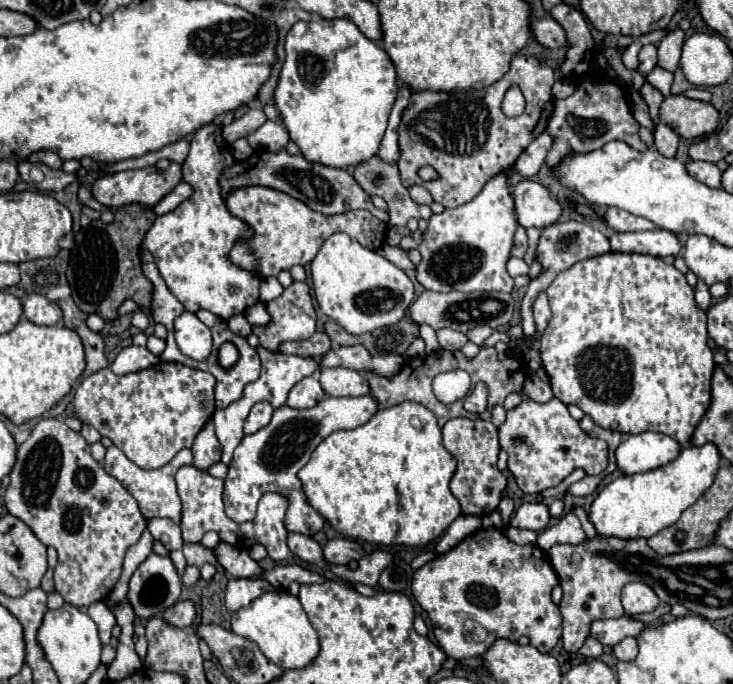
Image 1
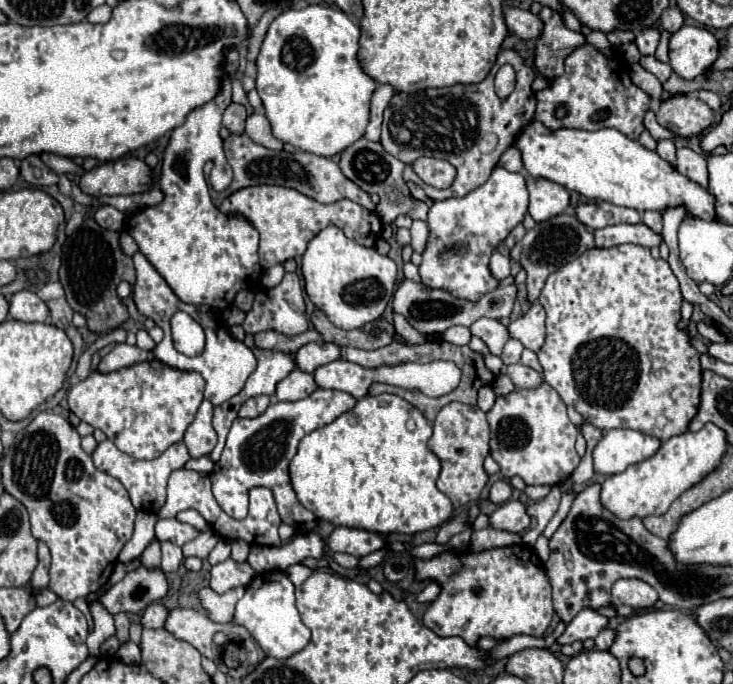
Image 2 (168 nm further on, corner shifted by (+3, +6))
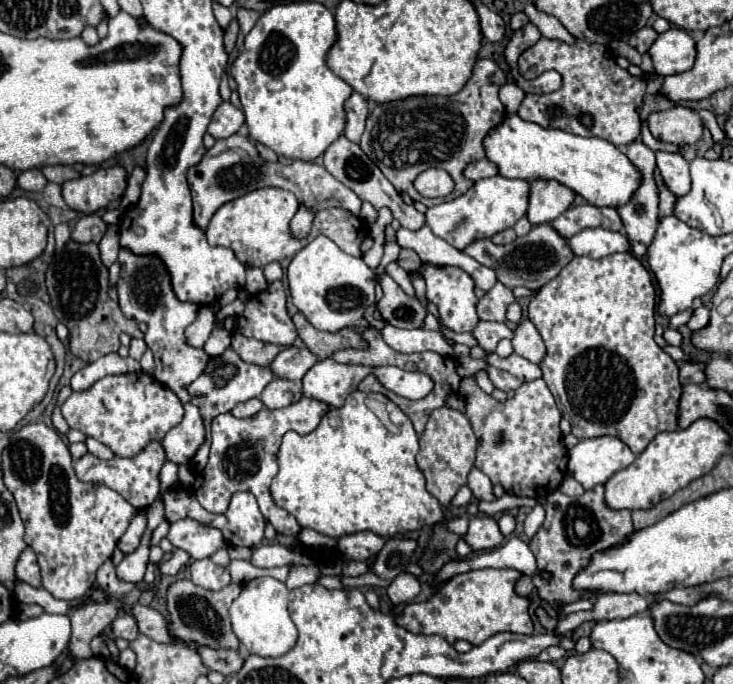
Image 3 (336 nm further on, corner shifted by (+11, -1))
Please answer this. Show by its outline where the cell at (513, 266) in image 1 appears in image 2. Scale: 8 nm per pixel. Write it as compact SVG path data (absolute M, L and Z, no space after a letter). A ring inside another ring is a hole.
M499 250L491 256L491 272L493 272L499 280L503 280L503 278L509 276L509 264L511 264L511 258L509 258L507 254L499 252Z

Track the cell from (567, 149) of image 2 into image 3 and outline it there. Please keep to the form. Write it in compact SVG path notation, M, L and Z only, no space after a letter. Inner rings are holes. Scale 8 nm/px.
M507 113L505 119L497 127L493 127L493 131L489 131L489 135L485 135L485 157L497 165L499 175L503 175L503 177L509 177L509 179L519 177L519 179L527 179L527 181L555 179L597 207L609 207L609 205L617 207L617 205L627 203L641 183L641 173L631 165L627 155L621 153L613 143L599 139L599 137L579 137L579 135L573 135L573 133L567 133L561 129L541 127L531 121L523 121L515 113Z

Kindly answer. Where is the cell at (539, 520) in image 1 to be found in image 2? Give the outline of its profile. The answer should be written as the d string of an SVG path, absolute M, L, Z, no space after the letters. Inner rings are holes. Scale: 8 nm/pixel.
M509 500L489 514L489 522L493 528L521 534L531 526L531 516L527 514L527 506L521 500Z

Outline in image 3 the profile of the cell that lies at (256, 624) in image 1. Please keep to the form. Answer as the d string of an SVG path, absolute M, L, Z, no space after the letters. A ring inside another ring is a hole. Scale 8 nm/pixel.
M259 577L241 587L239 597L229 607L229 615L233 633L239 637L241 647L247 653L261 657L279 657L297 643L297 627L293 625L287 611L287 595L289 589L285 587L285 583L273 577Z

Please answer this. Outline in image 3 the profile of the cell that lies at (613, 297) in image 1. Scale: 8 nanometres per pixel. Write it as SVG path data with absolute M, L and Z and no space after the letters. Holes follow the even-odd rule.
M613 253L601 259L573 257L561 273L531 299L529 319L547 345L547 357L539 367L561 415L571 423L571 433L577 439L619 435L621 441L639 455L659 431L677 429L681 397L679 367L653 341L655 305L657 291L653 277L631 253Z

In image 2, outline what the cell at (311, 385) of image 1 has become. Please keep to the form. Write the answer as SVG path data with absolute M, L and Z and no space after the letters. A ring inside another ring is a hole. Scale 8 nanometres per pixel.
M293 370L285 380L281 380L277 384L277 400L287 400L287 402L293 402L293 400L303 400L305 396L309 396L313 390L317 388L315 380L313 380L313 374L309 372L303 372L303 370Z

